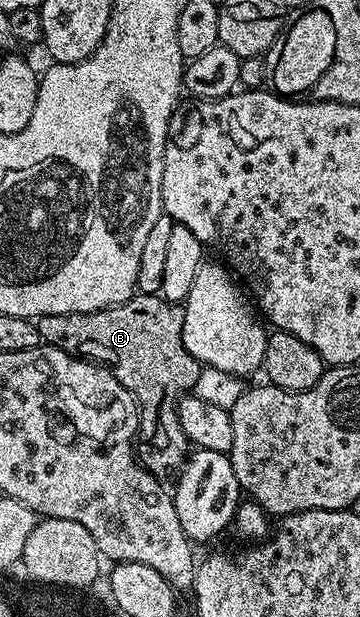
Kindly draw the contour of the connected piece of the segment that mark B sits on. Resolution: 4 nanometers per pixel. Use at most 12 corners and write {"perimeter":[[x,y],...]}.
{"perimeter":[[158,294],[37,319],[45,345],[93,360],[140,411],[136,457],[181,471],[180,396],[202,363],[183,307]]}

